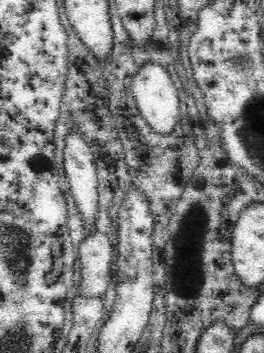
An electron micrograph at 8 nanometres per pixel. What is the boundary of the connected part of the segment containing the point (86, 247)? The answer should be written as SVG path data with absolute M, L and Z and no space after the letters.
M95 229L78 247L81 263L79 294L104 297L111 281L113 247L107 238Z

